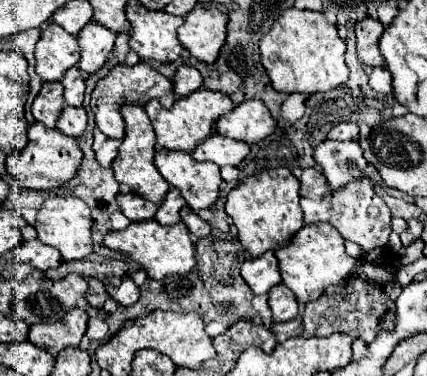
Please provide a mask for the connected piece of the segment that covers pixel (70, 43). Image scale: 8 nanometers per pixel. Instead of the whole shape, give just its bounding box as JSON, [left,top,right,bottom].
[36,22,78,80]

